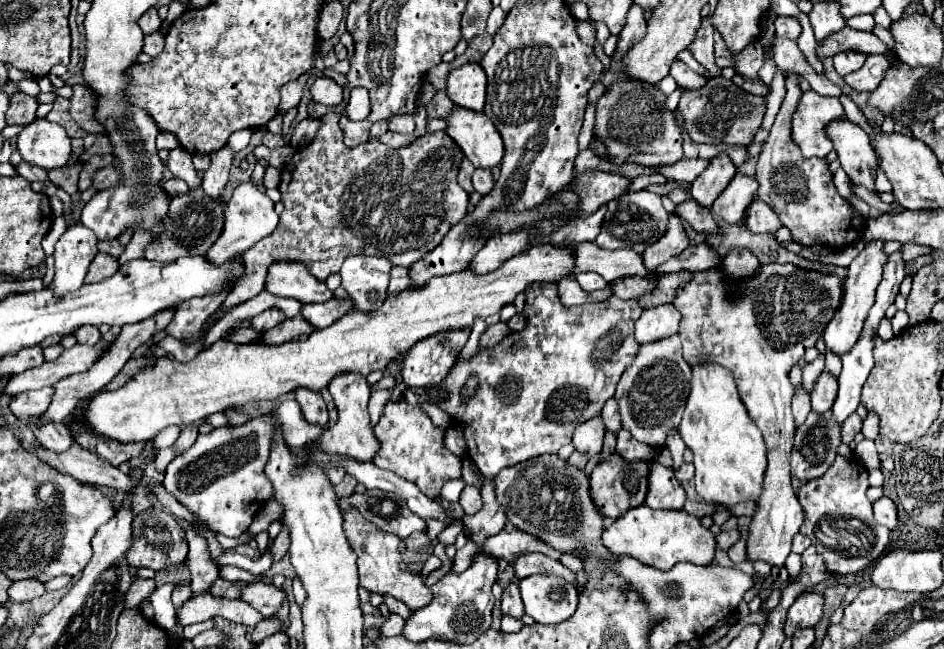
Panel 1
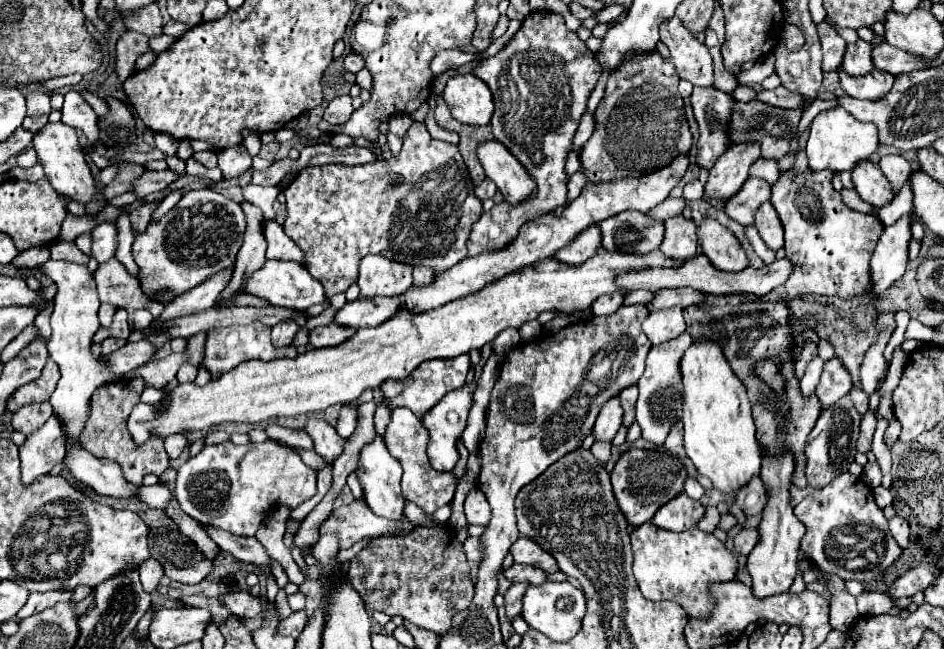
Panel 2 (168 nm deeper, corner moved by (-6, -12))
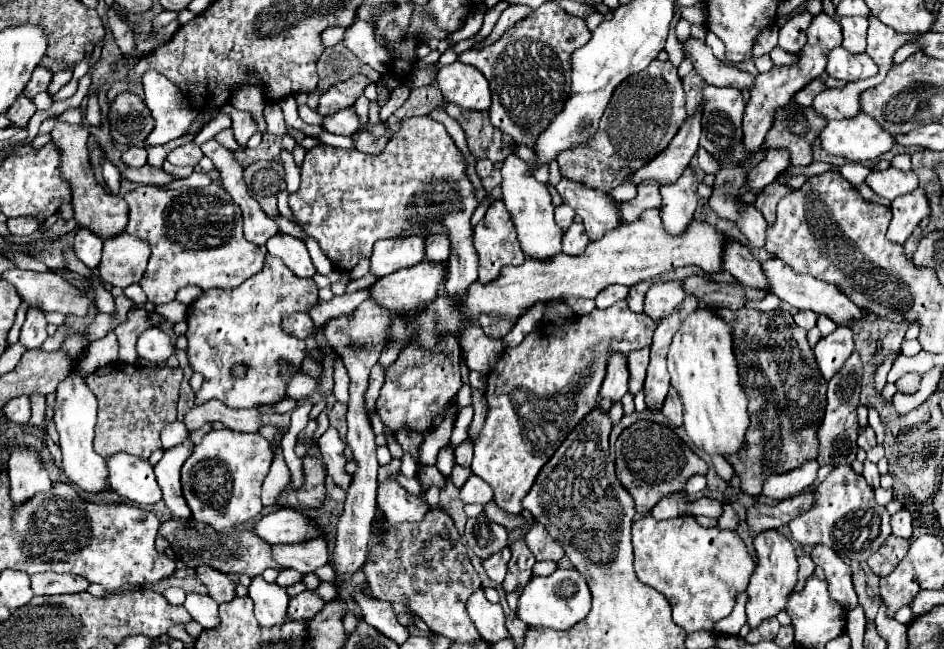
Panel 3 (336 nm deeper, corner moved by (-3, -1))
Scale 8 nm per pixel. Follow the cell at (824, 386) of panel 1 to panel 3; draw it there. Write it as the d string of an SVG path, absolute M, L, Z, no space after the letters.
M836 328L826 338L820 338L820 342L814 348L814 356L818 362L818 368L826 380L830 380L846 362L846 358L854 352L852 332L844 328Z

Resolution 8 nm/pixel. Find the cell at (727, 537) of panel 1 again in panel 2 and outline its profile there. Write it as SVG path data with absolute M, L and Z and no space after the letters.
M741 529L735 537L735 551L741 555L749 555L749 551L757 545L759 541L759 529Z

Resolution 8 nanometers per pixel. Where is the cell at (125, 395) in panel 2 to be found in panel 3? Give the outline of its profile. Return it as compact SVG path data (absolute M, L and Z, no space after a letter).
M110 362L88 376L88 386L98 398L98 422L94 446L100 456L128 452L148 460L154 450L160 450L160 432L176 420L178 388L182 382L180 368L146 368L140 364Z

